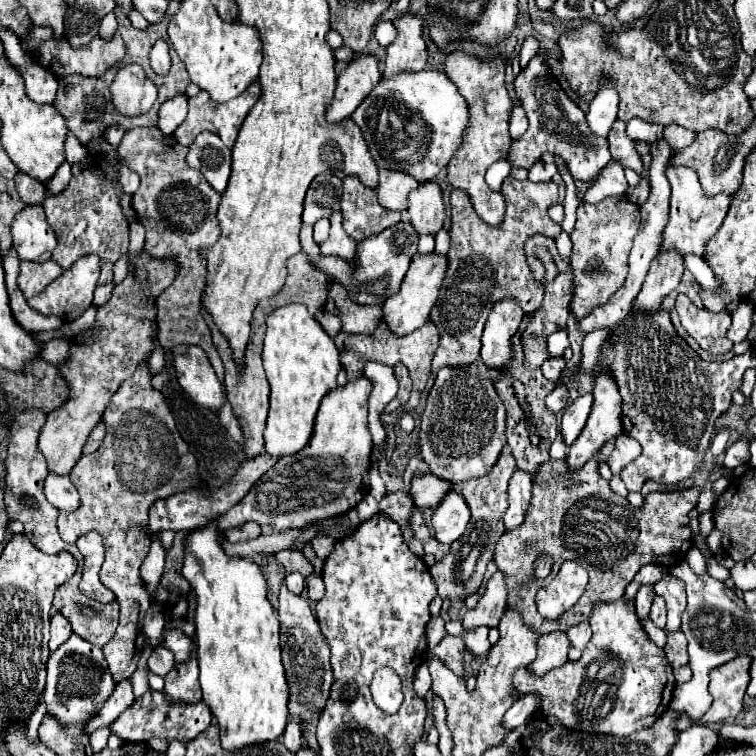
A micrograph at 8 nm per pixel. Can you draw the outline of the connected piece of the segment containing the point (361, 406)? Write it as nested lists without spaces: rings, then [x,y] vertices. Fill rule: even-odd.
[[[357,378],[355,382],[349,382],[343,388],[331,390],[319,406],[319,414],[315,416],[315,432],[311,434],[311,444],[307,448],[299,450],[295,456],[283,456],[277,460],[277,464],[267,470],[249,490],[249,494],[235,504],[235,508],[227,510],[223,516],[215,518],[219,530],[223,526],[239,526],[243,522],[257,522],[259,526],[273,528],[273,530],[287,530],[287,528],[303,528],[309,522],[335,518],[345,514],[349,508],[357,506],[361,498],[367,494],[369,488],[369,456],[371,456],[371,434],[369,434],[369,422],[367,422],[367,396],[371,390],[371,382],[367,378]]]

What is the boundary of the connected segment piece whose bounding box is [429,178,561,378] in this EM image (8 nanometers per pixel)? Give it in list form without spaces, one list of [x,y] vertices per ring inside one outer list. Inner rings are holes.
[[[505,178],[501,190],[503,190],[503,198],[505,198],[505,204],[507,204],[507,212],[505,212],[505,218],[499,226],[487,226],[485,222],[479,220],[479,216],[475,214],[471,202],[467,198],[467,192],[463,192],[463,190],[453,190],[451,192],[453,224],[451,224],[451,230],[449,230],[449,234],[451,234],[451,248],[449,248],[449,254],[447,254],[449,264],[447,264],[443,286],[439,290],[439,300],[433,306],[431,316],[429,316],[429,320],[439,326],[439,336],[441,336],[439,348],[437,348],[435,358],[433,358],[433,368],[431,368],[433,378],[435,378],[435,374],[441,366],[473,364],[479,358],[481,332],[483,332],[485,320],[487,320],[495,302],[505,300],[505,298],[513,298],[521,304],[525,316],[531,316],[541,306],[543,286],[537,284],[531,278],[531,272],[527,270],[527,264],[525,264],[525,258],[523,258],[523,244],[533,234],[557,236],[561,232],[561,226],[547,216],[547,208],[551,204],[557,204],[557,186],[553,182],[535,184],[535,182],[529,182],[529,180],[519,182],[515,178]]]

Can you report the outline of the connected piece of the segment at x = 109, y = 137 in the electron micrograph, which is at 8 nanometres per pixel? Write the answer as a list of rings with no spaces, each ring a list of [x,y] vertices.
[[[117,125],[110,126],[107,128],[107,132],[105,132],[103,136],[105,136],[105,140],[107,140],[107,142],[116,149],[123,136],[123,129]]]

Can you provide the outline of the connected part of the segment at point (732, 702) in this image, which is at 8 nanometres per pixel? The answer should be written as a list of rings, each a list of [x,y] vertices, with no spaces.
[[[737,656],[711,672],[709,692],[713,696],[713,704],[699,724],[725,722],[743,710],[743,696],[749,684],[749,666],[751,656]]]

